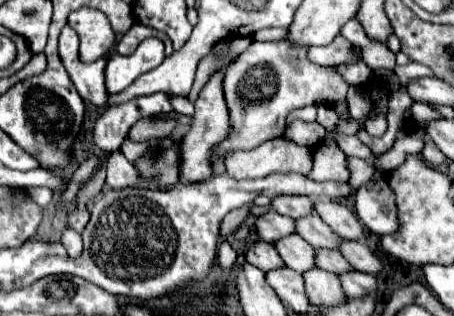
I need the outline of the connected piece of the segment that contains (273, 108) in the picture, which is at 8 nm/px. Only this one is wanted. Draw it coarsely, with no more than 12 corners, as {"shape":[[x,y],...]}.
{"shape":[[252,41],[226,71],[232,133],[212,157],[280,137],[296,107],[346,101],[306,45]]}

